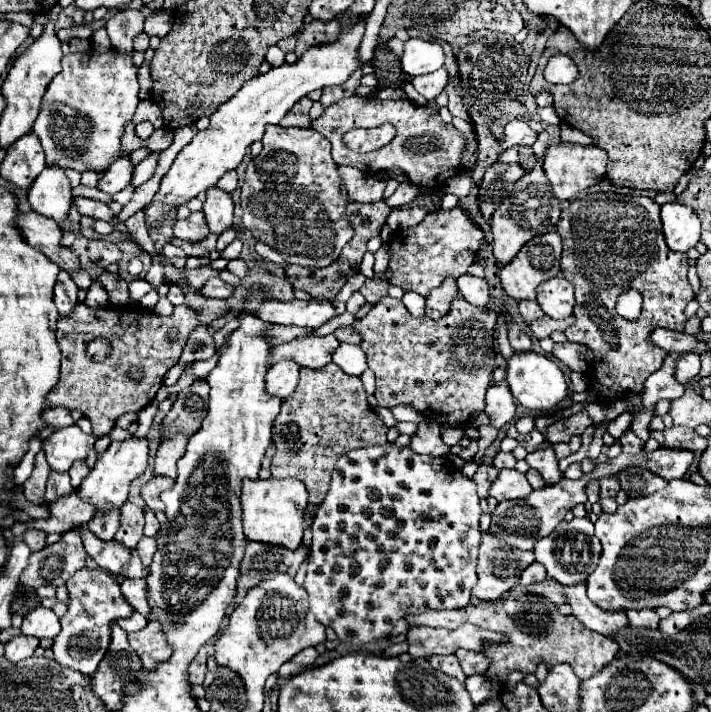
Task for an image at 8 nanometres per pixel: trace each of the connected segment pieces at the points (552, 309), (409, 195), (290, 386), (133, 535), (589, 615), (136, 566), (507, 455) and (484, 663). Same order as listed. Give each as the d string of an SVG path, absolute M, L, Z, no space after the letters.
M555 276L537 286L537 302L549 318L563 320L573 314L573 284L569 284L563 276Z
M405 180L405 182L399 184L397 192L395 192L391 198L387 198L385 202L387 202L391 208L399 208L399 206L407 206L417 194L419 194L419 188L417 188L415 184L411 184L411 182Z
M281 360L269 368L265 376L265 390L271 396L285 400L295 390L297 380L299 380L299 366L293 364L293 360Z
M125 502L121 506L119 522L121 522L121 526L115 534L115 540L119 544L123 544L125 548L133 550L143 536L143 510L131 502Z
M575 584L575 586L565 586L563 588L563 594L567 598L567 604L571 606L571 614L581 622L585 624L589 630L595 630L599 634L613 634L621 628L625 628L629 622L627 622L627 616L625 612L605 612L601 608L597 608L585 594L585 584Z
M133 552L131 562L125 566L125 574L127 574L127 578L145 578L145 576L149 576L149 568L145 568L141 564L139 556Z
M497 452L497 456L493 458L493 466L497 470L501 470L501 468L513 468L515 462L517 460L515 460L515 456L511 452Z
M457 650L455 656L459 658L459 664L467 676L483 674L489 668L489 658L485 654L469 652L469 650Z

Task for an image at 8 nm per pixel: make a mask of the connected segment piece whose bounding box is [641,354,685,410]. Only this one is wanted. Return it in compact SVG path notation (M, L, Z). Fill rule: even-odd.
M669 354L663 368L659 368L657 372L653 372L647 382L645 382L645 390L643 390L643 410L653 410L655 402L667 398L667 400L677 400L683 396L685 386L679 384L673 376L675 370L675 360L681 354Z

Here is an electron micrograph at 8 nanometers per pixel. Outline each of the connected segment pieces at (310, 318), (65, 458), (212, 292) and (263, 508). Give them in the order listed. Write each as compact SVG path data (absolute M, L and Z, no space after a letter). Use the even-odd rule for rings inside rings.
M265 300L257 308L261 320L271 320L271 324L295 324L305 328L319 328L335 316L335 308L329 300Z
M67 426L57 430L51 438L43 442L43 450L47 454L51 470L67 472L73 466L73 462L87 460L95 440L95 436L81 432L79 426Z
M211 278L207 280L207 284L201 288L207 296L213 296L213 298L229 298L233 294L233 286L225 284L221 278Z
M267 478L267 480L243 480L241 488L241 508L243 508L243 532L247 540L285 546L295 550L303 540L303 512L307 508L307 490L303 482L295 478Z

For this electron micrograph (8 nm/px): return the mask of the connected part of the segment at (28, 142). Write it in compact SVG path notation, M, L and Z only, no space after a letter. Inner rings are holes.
M31 132L7 150L5 160L1 162L1 178L21 190L29 190L45 166L46 158L39 138Z

